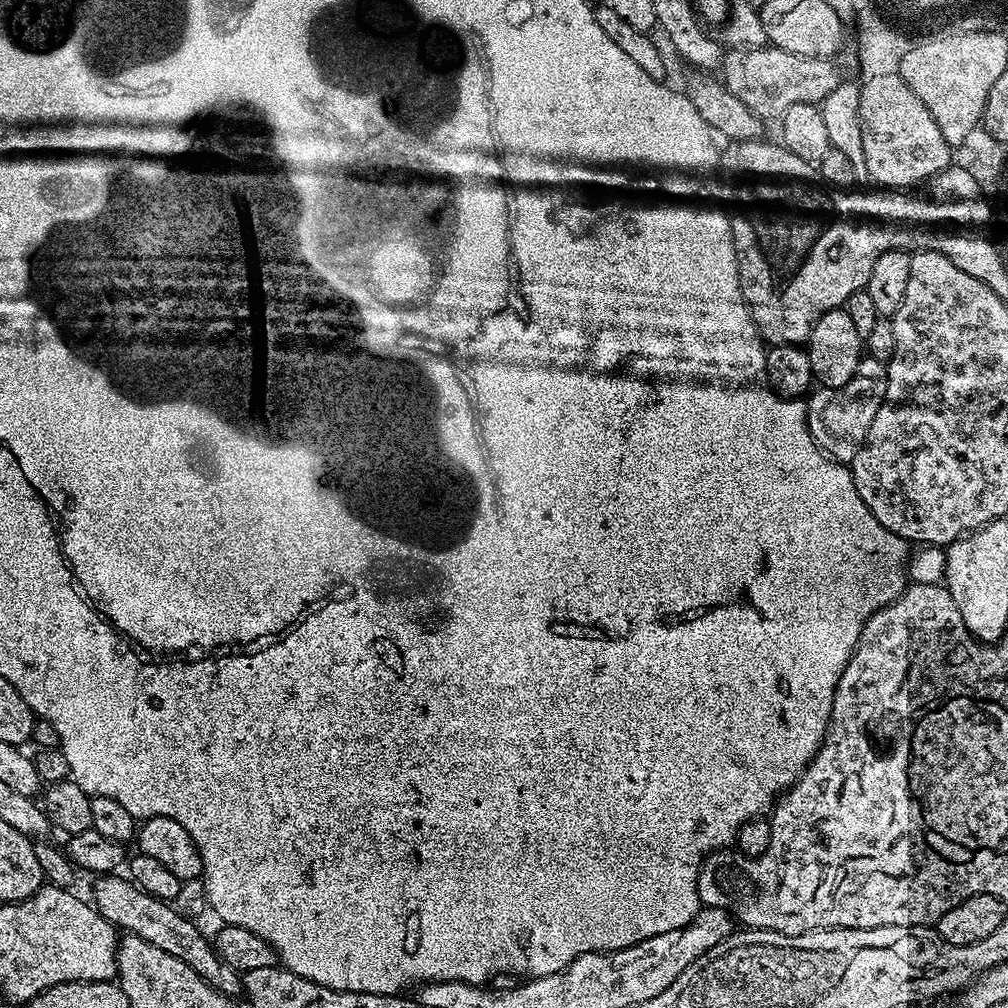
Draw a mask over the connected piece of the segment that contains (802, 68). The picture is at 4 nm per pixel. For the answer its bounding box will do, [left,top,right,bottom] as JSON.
[722,46,842,122]

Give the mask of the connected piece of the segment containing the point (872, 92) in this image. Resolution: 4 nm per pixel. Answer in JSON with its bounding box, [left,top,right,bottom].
[860,71,953,190]

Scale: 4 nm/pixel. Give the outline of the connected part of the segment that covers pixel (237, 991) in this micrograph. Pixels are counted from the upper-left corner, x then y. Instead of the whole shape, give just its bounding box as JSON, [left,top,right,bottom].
[91,874,244,997]

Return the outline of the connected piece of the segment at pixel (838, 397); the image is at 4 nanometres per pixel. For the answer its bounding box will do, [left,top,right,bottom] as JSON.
[807,355,887,465]

